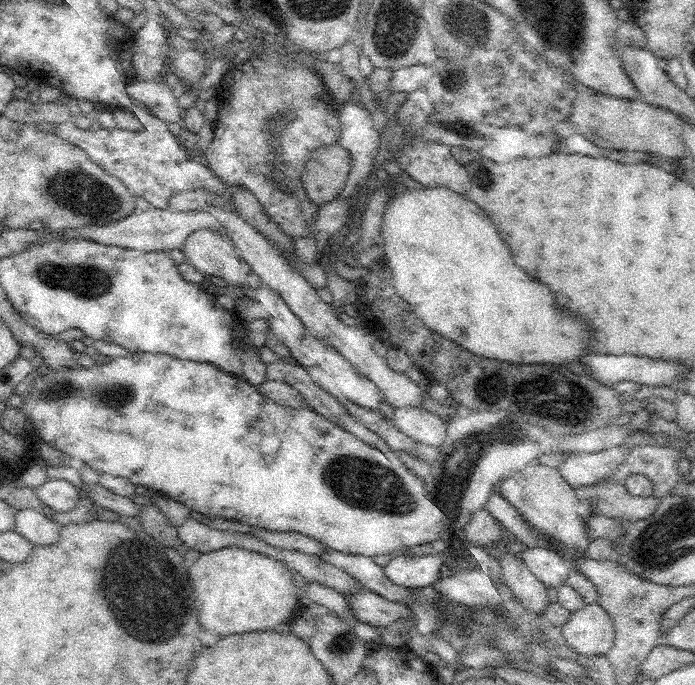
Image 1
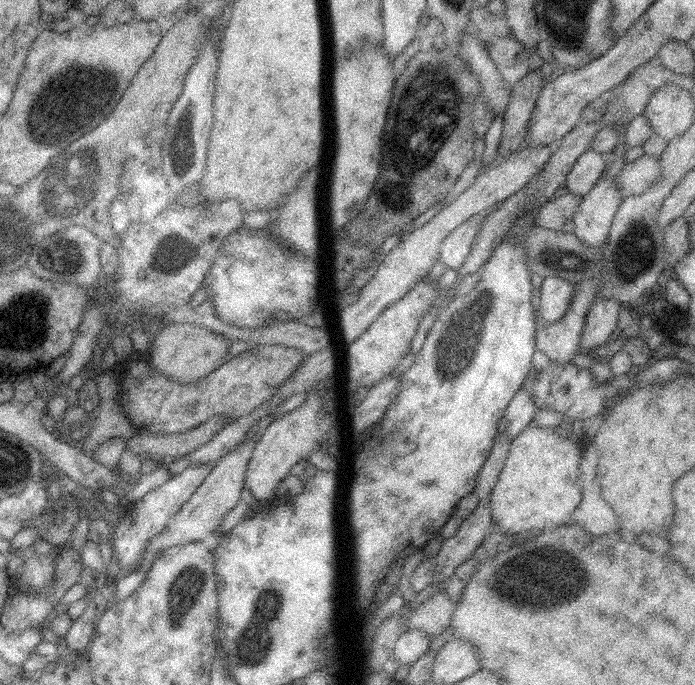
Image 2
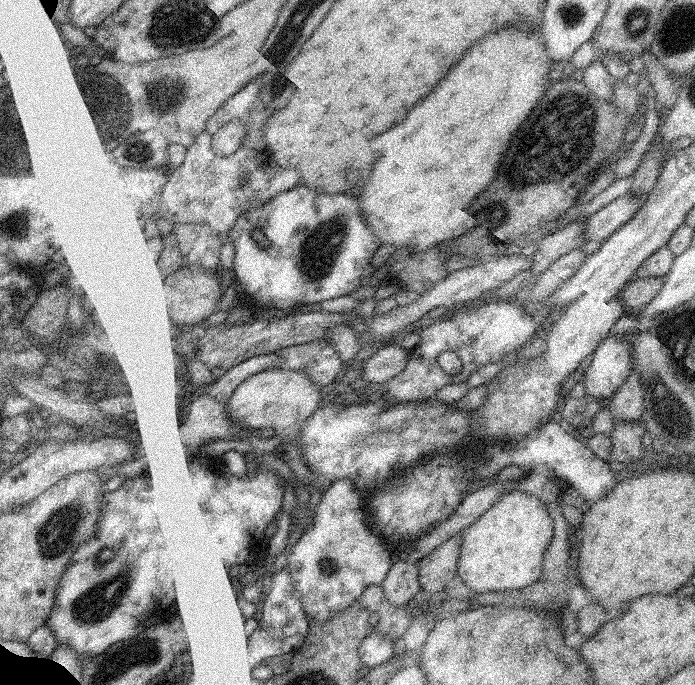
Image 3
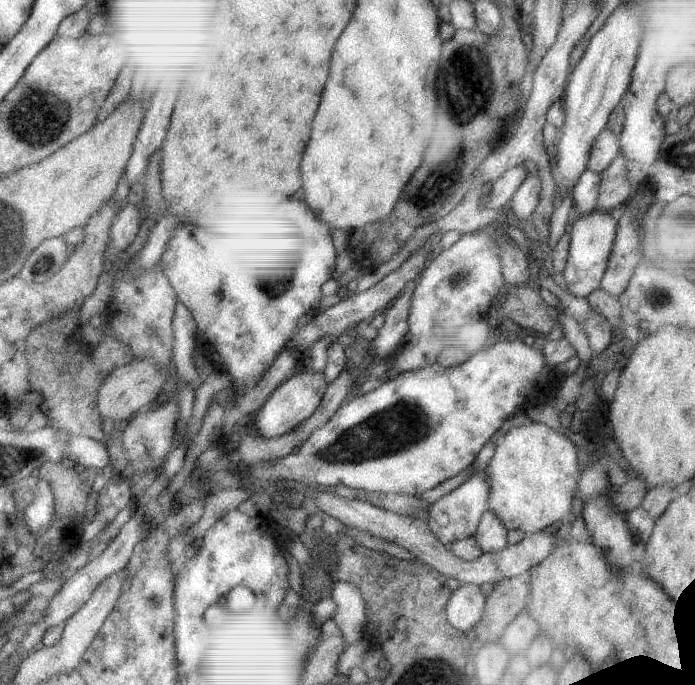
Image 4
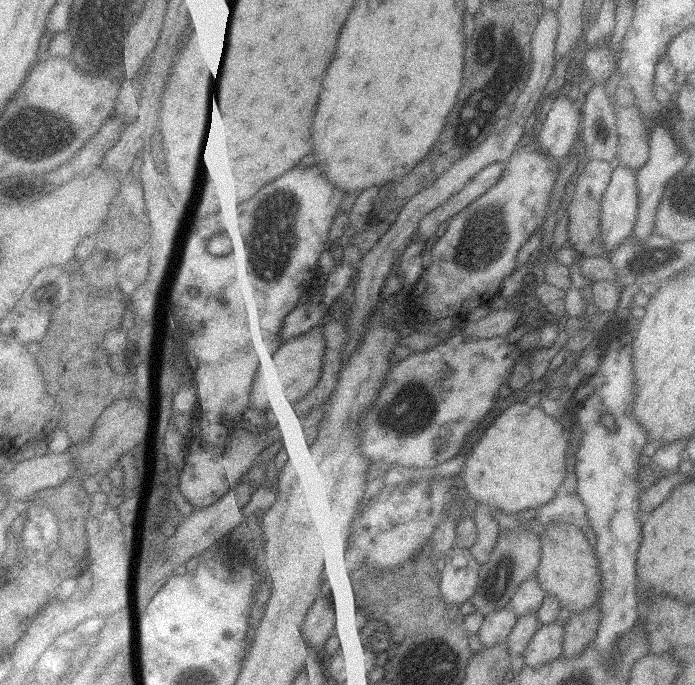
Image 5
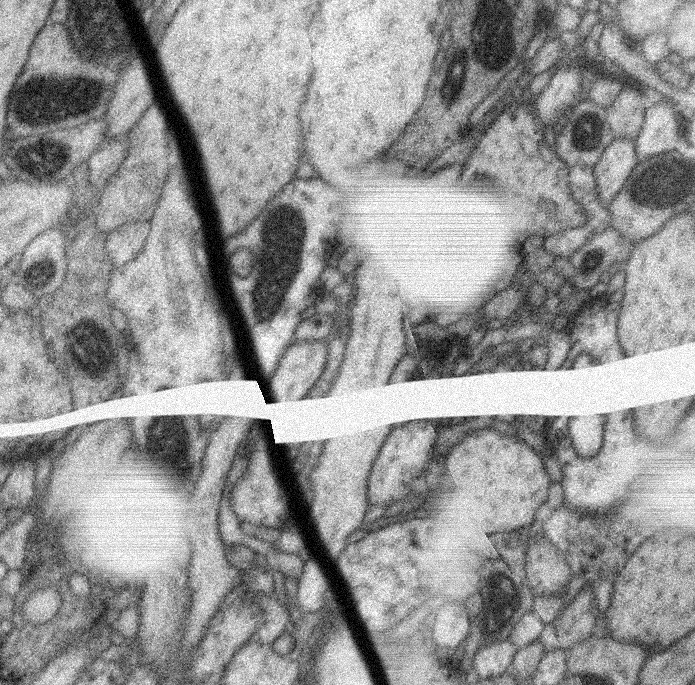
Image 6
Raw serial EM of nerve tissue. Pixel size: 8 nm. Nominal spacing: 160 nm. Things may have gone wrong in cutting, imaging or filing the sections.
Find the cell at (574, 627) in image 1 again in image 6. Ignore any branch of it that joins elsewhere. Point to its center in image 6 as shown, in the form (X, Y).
(691, 31)

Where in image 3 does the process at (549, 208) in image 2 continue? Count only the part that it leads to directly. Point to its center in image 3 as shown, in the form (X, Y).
(636, 296)

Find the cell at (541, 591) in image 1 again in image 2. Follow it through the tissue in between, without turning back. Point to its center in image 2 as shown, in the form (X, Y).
(635, 178)

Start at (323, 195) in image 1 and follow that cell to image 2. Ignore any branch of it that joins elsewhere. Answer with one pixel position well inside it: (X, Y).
(184, 353)

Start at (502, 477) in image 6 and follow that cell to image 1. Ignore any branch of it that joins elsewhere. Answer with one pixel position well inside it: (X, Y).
(238, 593)

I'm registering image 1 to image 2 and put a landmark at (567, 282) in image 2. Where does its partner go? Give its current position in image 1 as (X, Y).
(442, 583)

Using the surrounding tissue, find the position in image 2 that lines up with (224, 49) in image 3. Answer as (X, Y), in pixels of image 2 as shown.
(113, 126)

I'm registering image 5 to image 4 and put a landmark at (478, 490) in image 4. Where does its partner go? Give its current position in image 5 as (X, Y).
(478, 471)

